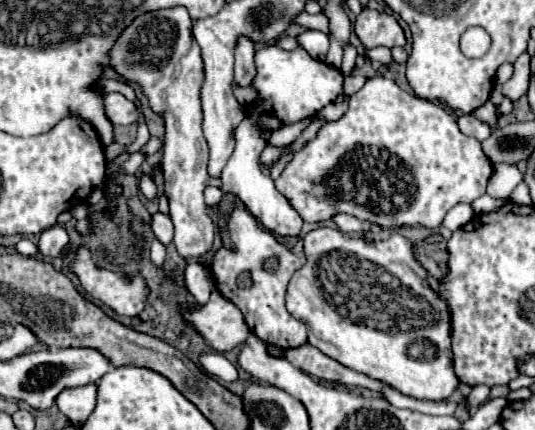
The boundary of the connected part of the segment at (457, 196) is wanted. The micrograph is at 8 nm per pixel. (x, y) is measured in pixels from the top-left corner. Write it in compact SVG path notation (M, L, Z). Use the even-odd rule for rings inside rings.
M379 75L367 79L367 83L349 97L349 111L339 121L323 125L317 137L293 157L274 182L307 223L319 223L343 211L361 221L381 225L383 229L413 225L437 229L451 207L457 203L473 203L485 195L491 175L493 163L487 161L481 143L475 137L463 135L453 115L441 105L415 97L395 81Z

